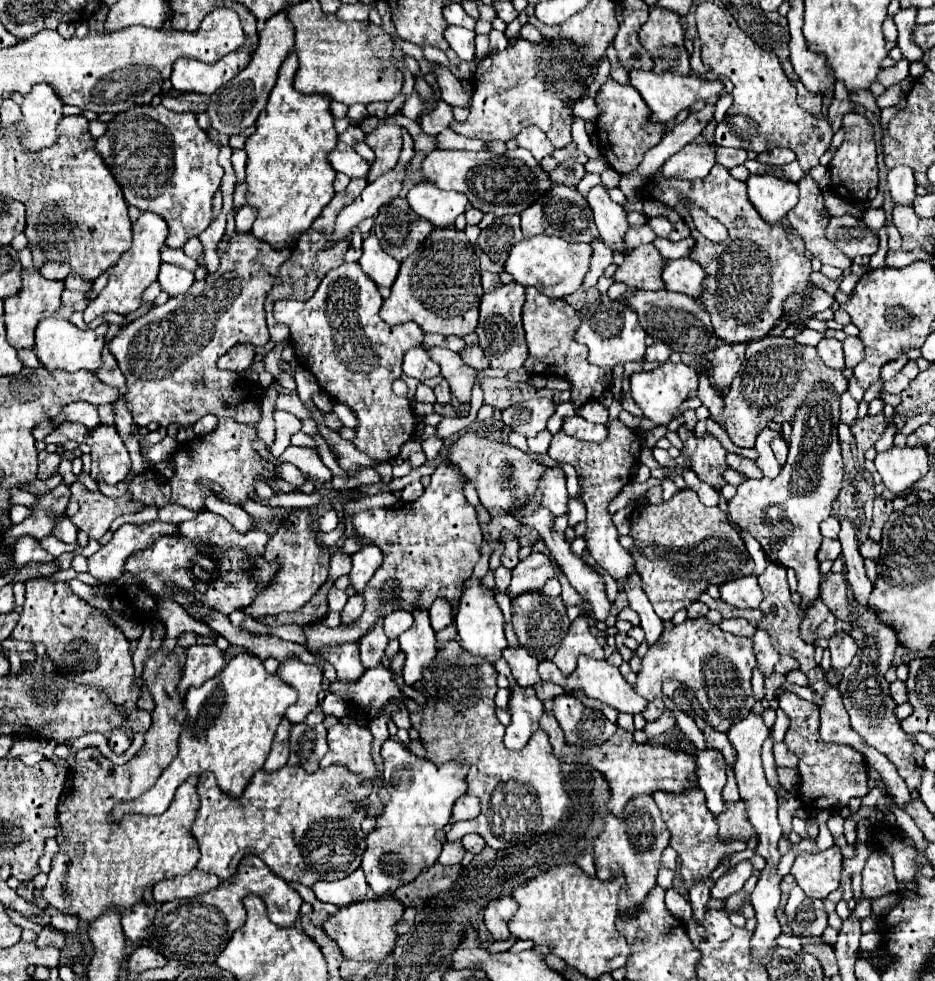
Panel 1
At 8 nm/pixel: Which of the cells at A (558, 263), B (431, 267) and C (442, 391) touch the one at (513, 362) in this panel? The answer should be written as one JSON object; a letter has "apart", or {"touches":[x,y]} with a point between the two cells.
{"A":{"touches":[520,284]},"B":{"touches":[478,311]},"C":"apart"}

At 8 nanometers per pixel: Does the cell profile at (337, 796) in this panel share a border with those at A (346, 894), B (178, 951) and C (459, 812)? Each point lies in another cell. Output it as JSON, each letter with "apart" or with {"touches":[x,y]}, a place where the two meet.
{"A":{"touches":[335,879]},"B":{"touches":[262,861]},"C":"apart"}

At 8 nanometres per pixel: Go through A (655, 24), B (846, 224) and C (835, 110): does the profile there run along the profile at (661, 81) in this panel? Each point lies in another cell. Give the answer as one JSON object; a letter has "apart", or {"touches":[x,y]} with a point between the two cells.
{"A":{"touches":[671,72]},"B":"apart","C":"apart"}

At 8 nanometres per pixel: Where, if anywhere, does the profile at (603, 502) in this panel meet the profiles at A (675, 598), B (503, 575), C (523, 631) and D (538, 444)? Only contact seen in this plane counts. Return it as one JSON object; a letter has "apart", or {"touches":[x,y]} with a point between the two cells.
{"A":{"touches":[632,559]},"B":"apart","C":"apart","D":{"touches":[549,443]}}

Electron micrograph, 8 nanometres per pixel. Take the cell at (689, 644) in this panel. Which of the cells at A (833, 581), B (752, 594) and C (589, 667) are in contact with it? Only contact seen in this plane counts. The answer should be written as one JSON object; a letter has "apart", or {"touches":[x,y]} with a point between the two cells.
{"A":"apart","B":"apart","C":{"touches":[642,697]}}

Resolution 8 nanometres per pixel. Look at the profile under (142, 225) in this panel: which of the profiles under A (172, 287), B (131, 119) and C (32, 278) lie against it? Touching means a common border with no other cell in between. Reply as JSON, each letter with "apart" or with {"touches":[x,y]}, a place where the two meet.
{"A":{"touches":[158,272]},"B":{"touches":[162,219]},"C":"apart"}

